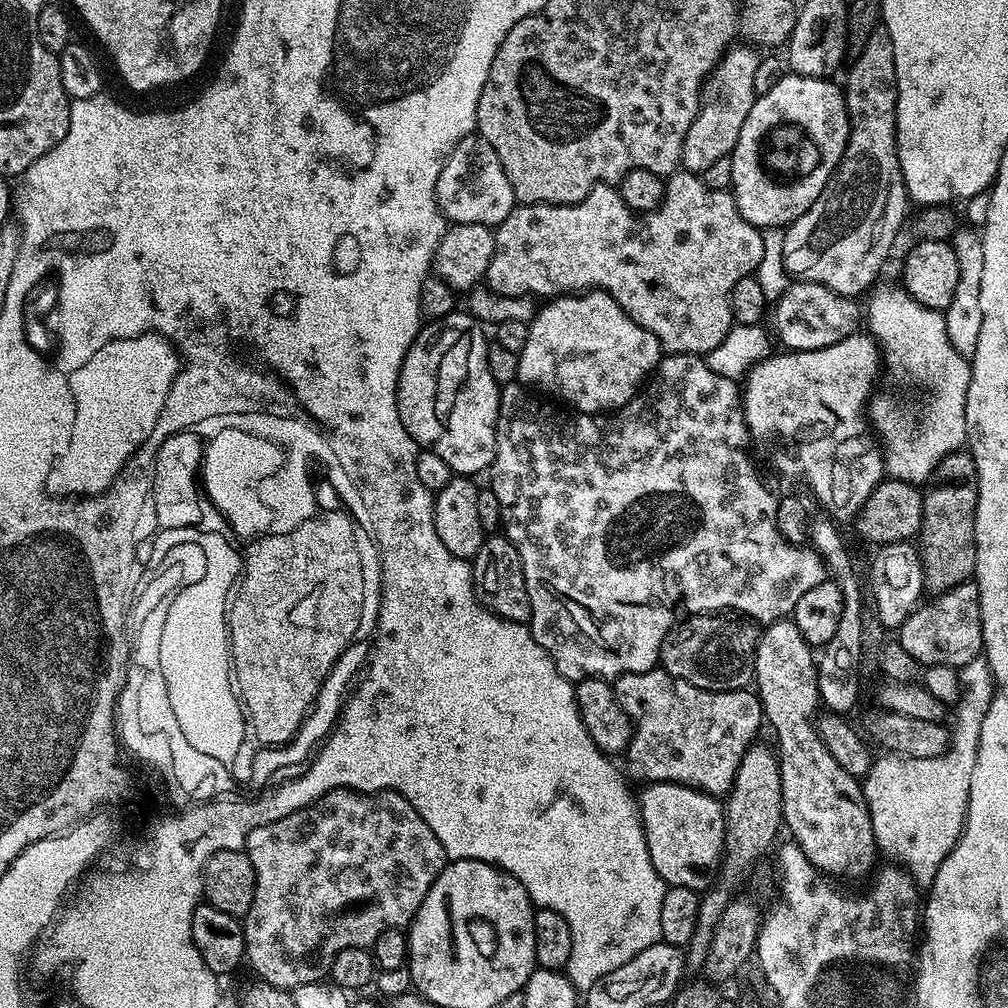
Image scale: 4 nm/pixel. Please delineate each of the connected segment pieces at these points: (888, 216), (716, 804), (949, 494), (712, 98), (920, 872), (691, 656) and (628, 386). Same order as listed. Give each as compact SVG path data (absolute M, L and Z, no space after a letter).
M882 26L876 28L874 34L870 34L862 54L855 56L851 62L853 64L852 69L848 72L848 85L845 83L842 88L844 101L848 107L848 145L842 154L840 165L834 170L834 174L828 179L822 194L818 194L818 198L810 206L810 210L806 210L806 214L799 216L793 224L787 225L784 233L784 265L789 277L795 278L797 281L820 283L840 296L856 298L859 292L866 291L865 293L867 293L873 287L871 284L875 282L880 267L883 266L888 255L892 252L892 247L896 244L896 235L899 234L900 227L904 224L904 215L907 214L908 208L910 209L910 201L896 153L896 71L894 70L894 50L887 30Z
M648 782L645 788L638 792L638 807L640 821L644 827L646 846L650 850L650 862L654 862L654 870L663 878L665 885L674 888L689 888L699 893L700 868L708 868L721 858L724 846L725 809L721 801L698 788L688 788L685 784L670 784L667 782Z
M971 451L946 454L932 472L931 483L937 488L924 492L924 517L918 537L920 560L924 564L924 579L932 590L943 590L964 584L976 575L976 507L978 506L978 470Z
M729 47L720 57L700 90L701 108L687 130L680 155L681 167L687 172L703 174L715 159L731 155L742 126L753 109L757 98L754 92L754 72L758 69L761 57L752 48L736 47Z
M981 658L962 666L958 670L960 692L955 701L956 721L950 724L950 743L941 756L934 758L910 758L880 754L873 759L872 769L863 777L864 800L868 804L868 813L872 819L872 829L876 847L881 853L894 856L899 865L912 875L912 881L921 889L931 889L934 878L944 859L954 850L964 830L964 819L968 817L968 799L970 798L970 774L974 774L974 762L978 758L978 742L982 730L982 718L990 710L994 685L992 671L987 660Z
M692 614L684 619L666 634L660 647L659 667L702 690L738 692L747 689L756 674L757 625L736 614Z
M599 290L552 298L545 304L528 326L526 346L518 354L517 381L537 393L557 396L552 398L577 412L611 414L631 402L661 362L658 338L629 318L610 294Z

